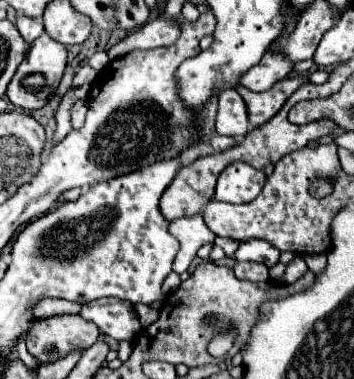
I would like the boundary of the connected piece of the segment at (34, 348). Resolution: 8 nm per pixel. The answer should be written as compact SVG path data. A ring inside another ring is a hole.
M69 314L35 320L25 336L27 350L39 362L53 362L75 348L85 350L93 346L97 338L99 338L99 330L97 326L93 326L93 322Z

